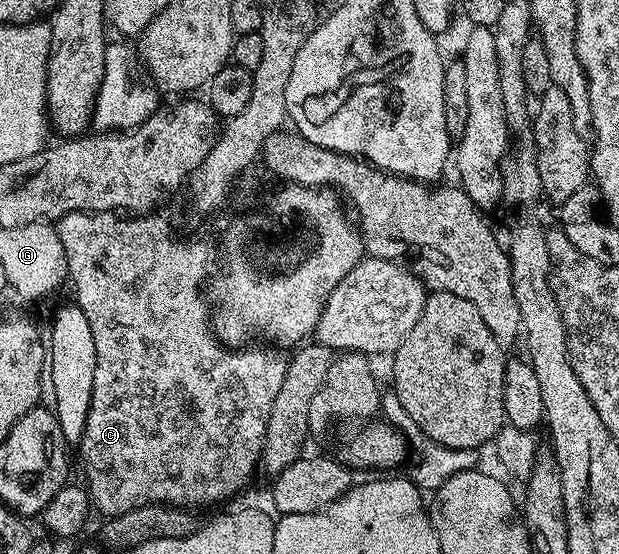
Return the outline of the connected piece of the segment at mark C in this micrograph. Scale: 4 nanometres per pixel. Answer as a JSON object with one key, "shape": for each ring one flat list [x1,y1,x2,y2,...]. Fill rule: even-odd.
{"shape":[[72,212,67,214,63,219,56,221,55,229,62,240,63,252,66,254,66,270,68,272,68,283,73,283,73,292,75,302,83,310,83,314,87,314,87,323,91,325,91,338,95,338,95,386,91,390,91,406,87,414,87,426,81,435,79,451,81,451,81,460,85,463,85,480,89,498,94,509,97,508,102,512,102,517,122,516,127,514,127,510,135,510,139,506,147,506,148,504,175,504,183,508,192,509,193,504,217,504,220,500,225,500,228,496,233,496,249,479,253,476,253,471,258,471,261,462,261,450,265,446,265,427,267,426,267,418,271,414,271,405,275,402,276,396,279,394,279,386,283,386,283,378,287,374,287,366,289,365,286,353,278,350,273,346,261,346,265,348,257,349,254,346,245,346,240,350,230,350,226,345,217,339,217,335,213,332,211,323,211,304,205,301,205,296,201,293,201,283,205,280,205,271,209,268,209,256,205,253,205,248,201,244,196,244,193,240,184,240,183,237,177,236,177,232,173,229,173,224,165,216,153,216,157,214,118,214,115,212]]}

